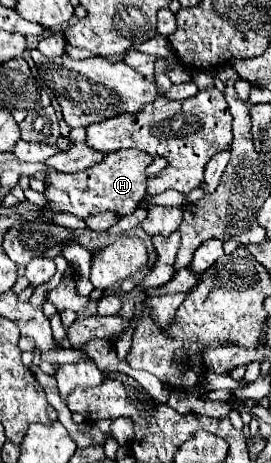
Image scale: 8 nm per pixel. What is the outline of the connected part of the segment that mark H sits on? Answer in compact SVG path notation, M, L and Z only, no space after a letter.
M119 149L115 153L107 153L99 165L89 167L79 173L51 173L45 179L49 205L45 209L65 211L77 215L81 219L103 211L115 211L117 215L129 215L139 207L139 199L145 193L145 169L151 165L153 157L147 157L145 151L139 149Z

